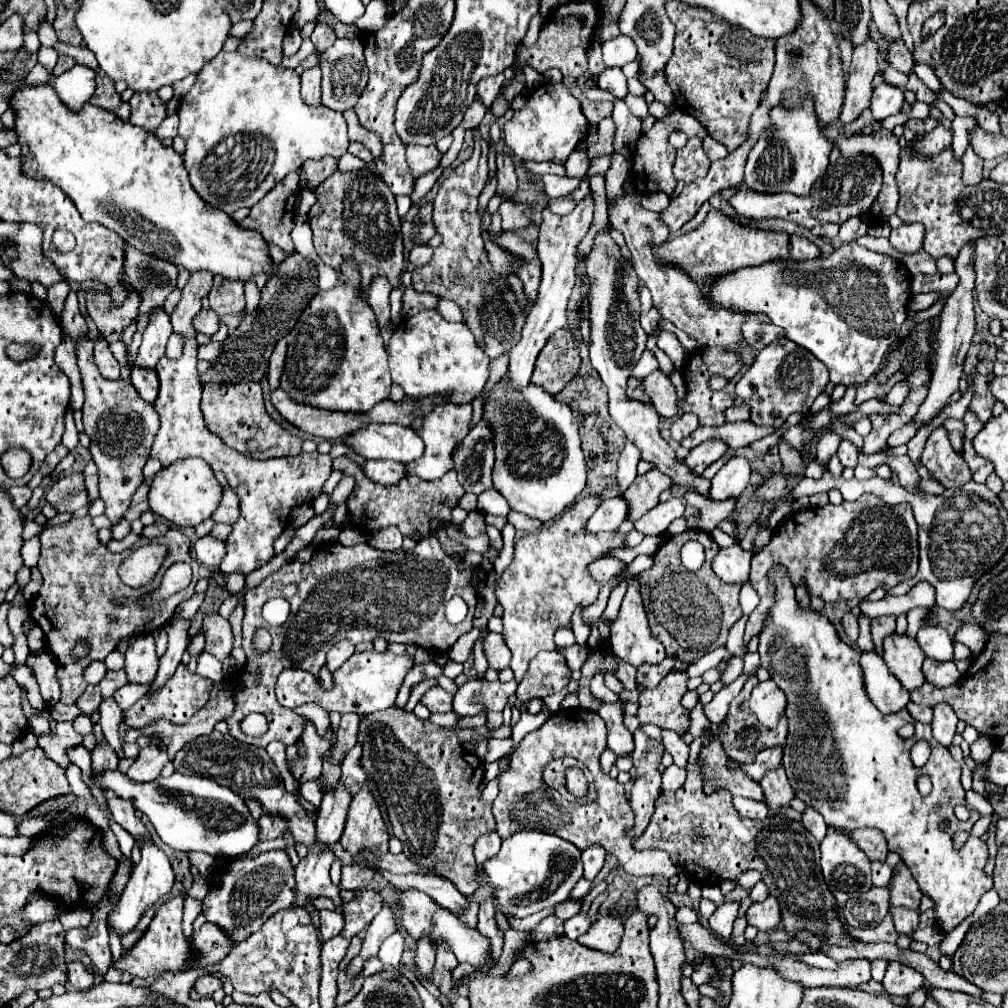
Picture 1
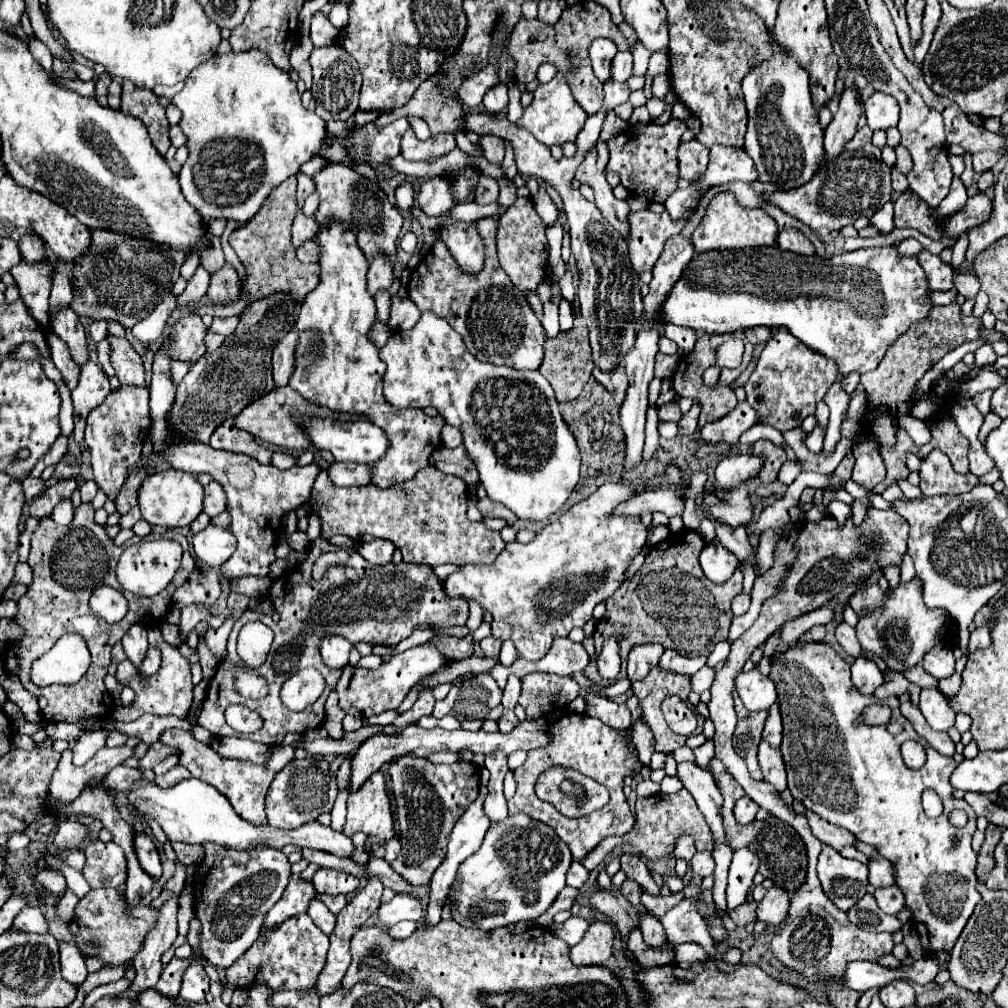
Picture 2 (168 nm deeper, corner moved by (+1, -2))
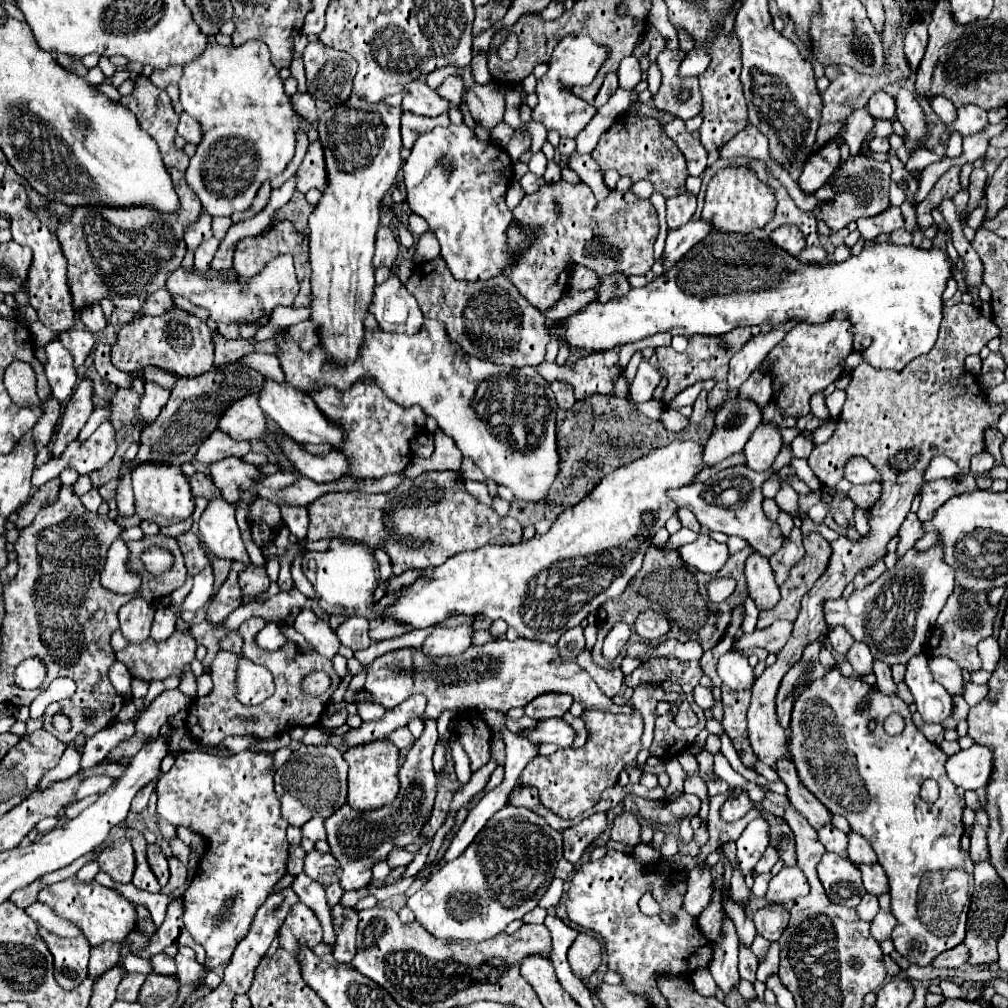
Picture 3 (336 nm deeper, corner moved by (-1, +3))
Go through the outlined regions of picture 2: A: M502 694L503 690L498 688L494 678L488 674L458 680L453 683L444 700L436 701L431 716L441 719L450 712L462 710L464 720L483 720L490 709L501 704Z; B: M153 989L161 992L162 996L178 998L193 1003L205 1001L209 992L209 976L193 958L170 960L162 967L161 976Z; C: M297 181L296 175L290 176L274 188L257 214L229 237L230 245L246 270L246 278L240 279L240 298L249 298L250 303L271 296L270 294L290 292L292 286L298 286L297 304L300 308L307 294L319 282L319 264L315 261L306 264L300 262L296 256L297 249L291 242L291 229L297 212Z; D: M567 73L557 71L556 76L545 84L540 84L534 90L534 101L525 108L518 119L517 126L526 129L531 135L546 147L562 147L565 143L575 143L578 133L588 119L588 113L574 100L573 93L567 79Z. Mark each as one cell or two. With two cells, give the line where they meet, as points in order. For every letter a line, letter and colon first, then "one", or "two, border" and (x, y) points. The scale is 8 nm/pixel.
A: one
B: two, border (189, 959), (189, 964), (181, 975), (180, 987), (178, 989), (179, 996)
C: one
D: one

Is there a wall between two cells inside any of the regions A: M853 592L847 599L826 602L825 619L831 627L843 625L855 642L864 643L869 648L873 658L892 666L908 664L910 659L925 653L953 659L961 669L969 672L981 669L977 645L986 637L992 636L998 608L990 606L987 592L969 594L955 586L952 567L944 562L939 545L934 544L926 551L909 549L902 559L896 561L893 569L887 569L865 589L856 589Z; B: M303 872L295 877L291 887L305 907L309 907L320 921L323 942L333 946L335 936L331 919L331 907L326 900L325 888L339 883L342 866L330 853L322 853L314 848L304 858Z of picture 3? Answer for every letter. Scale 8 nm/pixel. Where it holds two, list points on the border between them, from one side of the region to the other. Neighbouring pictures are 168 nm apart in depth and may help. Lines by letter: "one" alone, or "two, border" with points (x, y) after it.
A: two, border (955, 586), (937, 615), (925, 646), (925, 652)
B: two, border (303, 872), (314, 879), (324, 888)

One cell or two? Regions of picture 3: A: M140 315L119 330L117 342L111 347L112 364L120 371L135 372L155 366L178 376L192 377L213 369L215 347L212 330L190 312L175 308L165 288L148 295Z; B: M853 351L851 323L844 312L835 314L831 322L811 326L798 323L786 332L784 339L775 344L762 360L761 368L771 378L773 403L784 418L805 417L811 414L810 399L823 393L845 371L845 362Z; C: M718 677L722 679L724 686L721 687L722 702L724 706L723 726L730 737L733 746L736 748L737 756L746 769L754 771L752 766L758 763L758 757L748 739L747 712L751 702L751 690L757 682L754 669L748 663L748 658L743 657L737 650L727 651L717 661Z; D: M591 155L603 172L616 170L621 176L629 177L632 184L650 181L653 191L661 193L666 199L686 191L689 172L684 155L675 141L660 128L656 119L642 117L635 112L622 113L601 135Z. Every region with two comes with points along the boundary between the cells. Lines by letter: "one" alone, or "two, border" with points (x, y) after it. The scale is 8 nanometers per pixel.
A: two, border (174, 308), (172, 307), (165, 313), (156, 316), (151, 314), (143, 314), (141, 316)
B: one
C: two, border (724, 685), (738, 690), (750, 690)
D: one

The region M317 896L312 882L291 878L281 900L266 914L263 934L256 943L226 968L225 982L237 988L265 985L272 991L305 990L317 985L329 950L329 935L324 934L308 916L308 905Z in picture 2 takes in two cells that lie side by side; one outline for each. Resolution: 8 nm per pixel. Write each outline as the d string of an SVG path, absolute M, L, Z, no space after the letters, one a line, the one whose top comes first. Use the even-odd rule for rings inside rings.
M299 877L291 878L288 887L282 893L281 900L278 900L266 914L263 933L278 928L278 925L282 925L284 921L292 919L297 914L307 913L308 905L316 896L317 892L312 882Z
M308 913L297 914L258 937L256 943L226 968L225 982L237 988L253 988L265 985L272 991L305 990L317 985L329 950L329 935L324 934Z

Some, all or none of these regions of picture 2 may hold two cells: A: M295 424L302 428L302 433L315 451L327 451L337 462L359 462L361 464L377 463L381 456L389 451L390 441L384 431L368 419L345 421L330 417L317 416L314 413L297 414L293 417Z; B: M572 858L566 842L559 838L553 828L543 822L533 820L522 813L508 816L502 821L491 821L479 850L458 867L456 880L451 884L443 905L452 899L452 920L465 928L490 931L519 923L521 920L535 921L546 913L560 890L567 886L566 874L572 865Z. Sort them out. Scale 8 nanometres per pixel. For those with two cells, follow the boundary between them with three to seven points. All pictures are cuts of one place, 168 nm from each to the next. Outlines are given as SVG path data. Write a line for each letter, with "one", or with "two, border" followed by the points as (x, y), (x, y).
A: one
B: one

